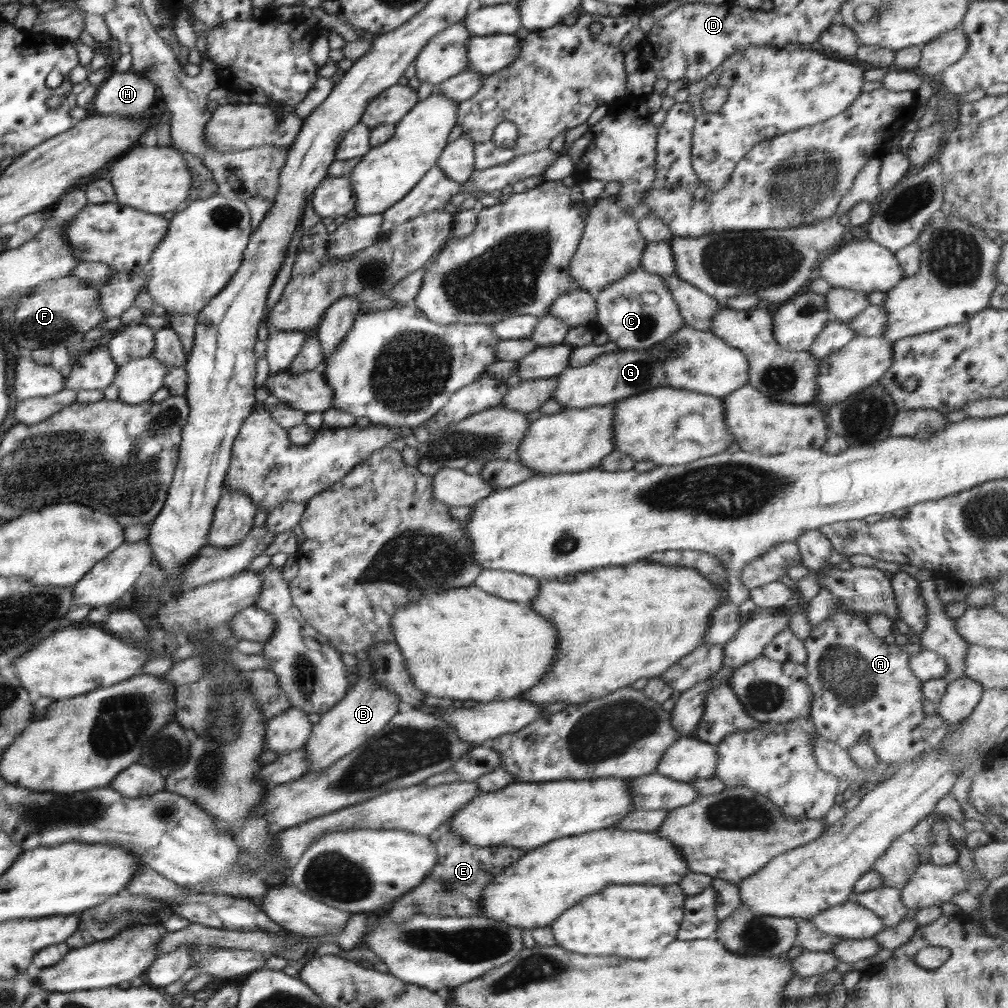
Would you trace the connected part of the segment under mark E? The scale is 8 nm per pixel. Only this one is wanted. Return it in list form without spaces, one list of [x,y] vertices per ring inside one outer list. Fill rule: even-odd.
[[[444,826],[437,828],[429,838],[438,852],[438,861],[434,863],[431,874],[426,875],[418,887],[393,902],[394,906],[388,912],[387,920],[394,924],[404,924],[418,914],[442,917],[477,916],[481,912],[478,909],[483,908],[482,893],[494,883],[506,866],[512,866],[527,853],[526,849],[506,845],[470,845],[464,837]]]

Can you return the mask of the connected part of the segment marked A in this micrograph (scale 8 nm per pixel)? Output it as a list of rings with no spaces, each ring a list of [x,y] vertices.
[[[841,609],[811,628],[810,636],[803,640],[807,650],[806,682],[814,700],[810,706],[811,721],[818,735],[848,749],[864,740],[882,762],[905,764],[922,753],[938,746],[946,736],[949,725],[940,715],[926,716],[923,708],[923,683],[910,670],[910,656],[896,644],[887,644],[868,626],[864,615]]]

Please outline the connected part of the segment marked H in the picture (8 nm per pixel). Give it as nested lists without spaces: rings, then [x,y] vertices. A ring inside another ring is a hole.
[[[132,69],[126,72],[110,72],[98,86],[90,111],[140,117],[152,110],[156,88],[141,72]]]

